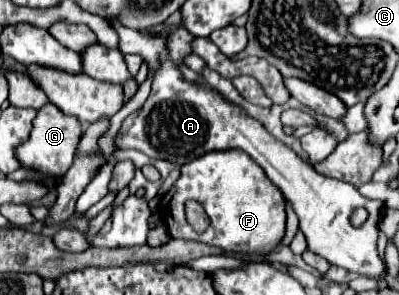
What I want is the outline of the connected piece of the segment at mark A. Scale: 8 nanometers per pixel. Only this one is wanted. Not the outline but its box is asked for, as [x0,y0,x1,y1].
[109,19,383,279]

